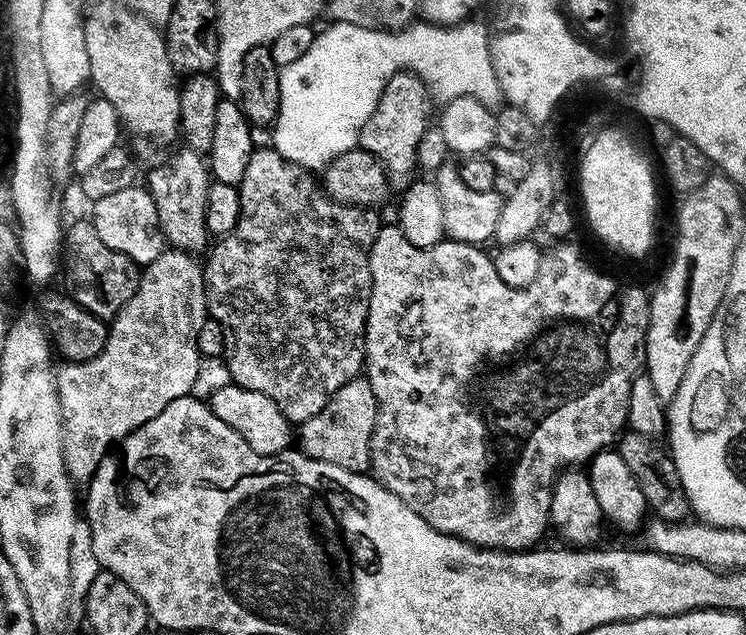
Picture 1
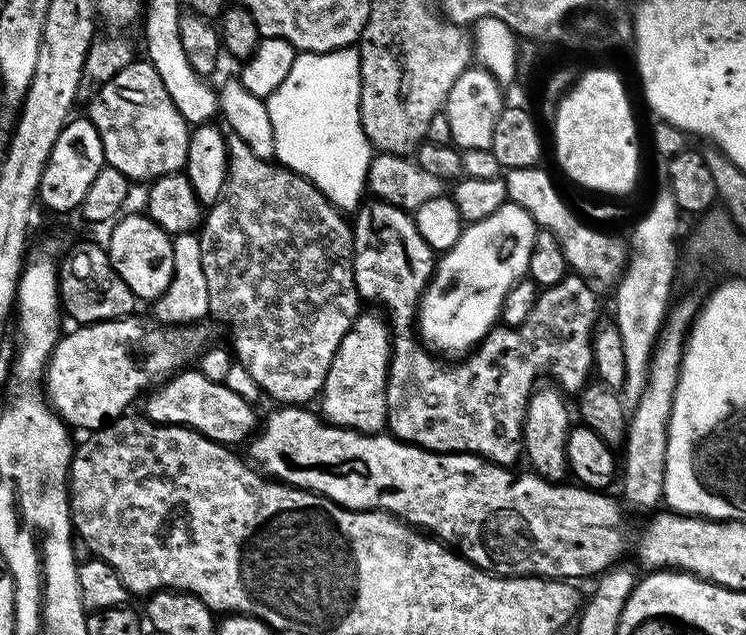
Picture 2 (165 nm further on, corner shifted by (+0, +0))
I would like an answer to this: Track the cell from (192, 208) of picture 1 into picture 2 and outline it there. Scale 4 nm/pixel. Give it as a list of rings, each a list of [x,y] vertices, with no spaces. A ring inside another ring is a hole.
[[[133,60],[119,71],[94,94],[86,110],[87,119],[100,135],[105,165],[118,170],[129,181],[148,182],[157,176],[173,175],[187,165],[190,126],[147,60]]]

